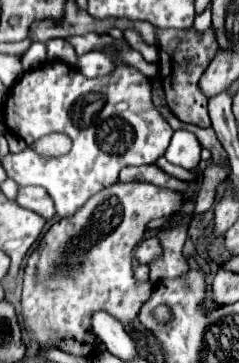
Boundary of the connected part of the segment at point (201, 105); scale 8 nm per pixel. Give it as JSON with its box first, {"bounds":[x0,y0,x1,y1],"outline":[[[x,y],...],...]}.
{"bounds":[156,26,218,128],"outline":[[[194,26],[184,28],[184,30],[156,28],[156,44],[158,44],[162,60],[164,60],[162,66],[158,66],[158,70],[160,70],[162,88],[164,88],[164,94],[166,94],[168,108],[172,110],[172,114],[178,120],[182,120],[186,124],[196,124],[196,126],[202,126],[202,128],[210,128],[206,98],[204,98],[204,94],[198,86],[198,80],[204,72],[204,66],[208,66],[208,62],[212,60],[212,54],[216,54],[216,48],[218,48],[214,26],[210,26],[204,32],[198,32]]]}

